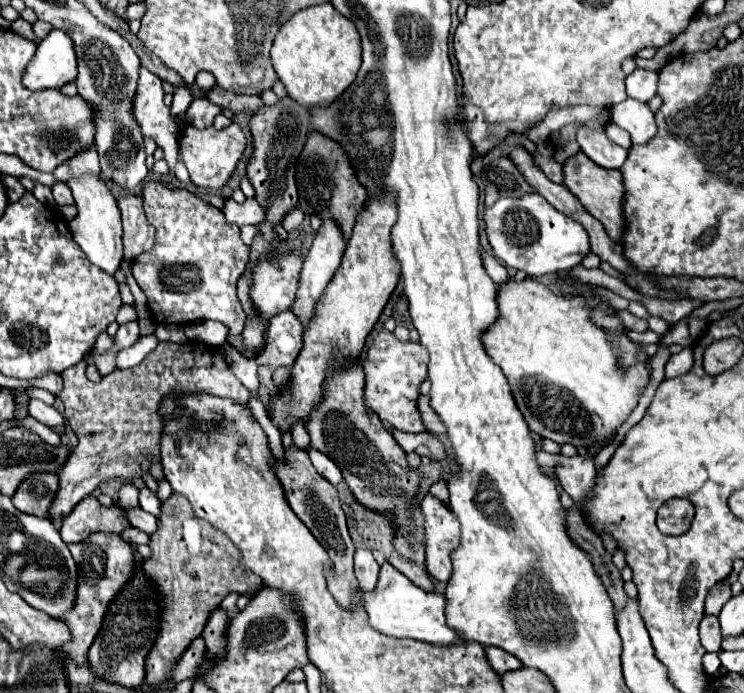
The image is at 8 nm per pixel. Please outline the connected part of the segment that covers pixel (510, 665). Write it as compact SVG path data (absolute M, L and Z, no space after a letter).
M489 646L485 652L487 652L487 660L489 660L489 664L493 666L493 670L495 670L497 674L511 672L511 670L517 670L519 666L523 666L513 654L509 654L509 652L501 650L501 648L493 648L493 646Z

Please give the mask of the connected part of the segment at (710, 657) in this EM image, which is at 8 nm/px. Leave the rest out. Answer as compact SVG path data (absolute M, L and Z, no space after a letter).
M707 652L705 656L703 656L703 668L705 668L705 672L707 674L715 674L717 672L717 668L721 666L721 662L719 662L719 656L713 652Z

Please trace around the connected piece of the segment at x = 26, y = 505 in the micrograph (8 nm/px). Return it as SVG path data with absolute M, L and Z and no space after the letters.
M35 472L27 476L11 498L13 506L25 514L47 518L51 498L55 498L59 486L57 482L57 474L53 472Z

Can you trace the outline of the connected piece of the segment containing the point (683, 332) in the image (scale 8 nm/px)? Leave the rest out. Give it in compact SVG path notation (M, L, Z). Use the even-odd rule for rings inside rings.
M685 320L677 322L661 340L663 346L671 346L671 344L691 344L691 338L689 338L689 330L687 330L687 324Z

